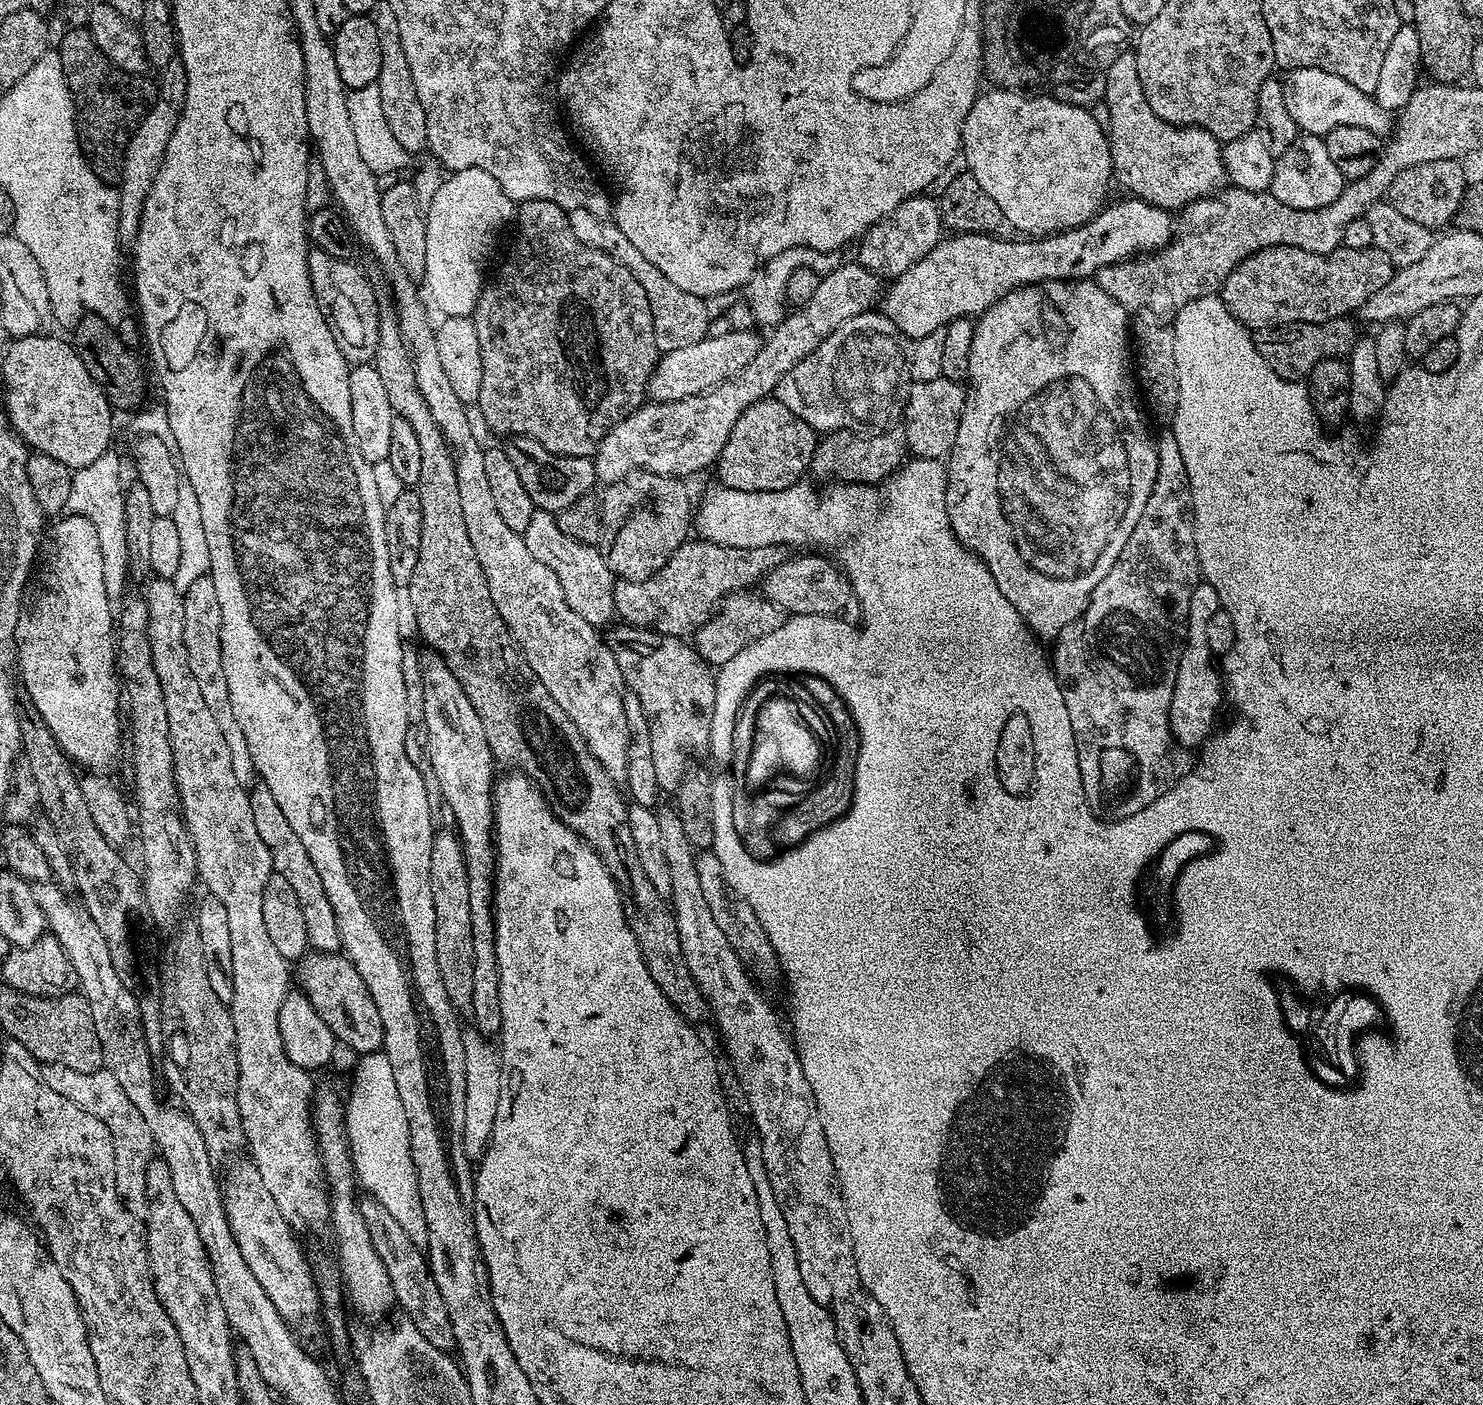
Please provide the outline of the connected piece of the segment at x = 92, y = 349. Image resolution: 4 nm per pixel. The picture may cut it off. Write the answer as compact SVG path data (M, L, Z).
M84 316L70 332L70 343L76 349L78 358L82 358L82 366L90 370L90 378L102 386L106 398L113 409L128 412L139 409L144 400L144 368L140 365L137 353L127 348L118 338L115 327L106 323L100 316Z

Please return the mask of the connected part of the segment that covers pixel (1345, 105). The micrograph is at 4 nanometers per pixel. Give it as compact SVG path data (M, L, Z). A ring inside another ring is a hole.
M1294 68L1283 77L1286 110L1290 110L1290 118L1294 118L1297 129L1309 136L1324 137L1330 130L1338 126L1362 126L1362 130L1370 130L1378 137L1384 138L1393 131L1394 116L1391 111L1383 109L1369 93L1358 90L1358 86L1350 86L1346 78L1338 78L1338 74L1330 74L1317 68Z

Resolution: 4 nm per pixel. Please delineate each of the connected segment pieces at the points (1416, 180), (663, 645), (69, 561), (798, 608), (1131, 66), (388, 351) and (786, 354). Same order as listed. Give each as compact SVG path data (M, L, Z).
M1439 160L1402 170L1388 187L1387 203L1392 204L1394 210L1401 212L1405 218L1418 222L1418 226L1426 226L1433 230L1447 229L1455 221L1462 206L1466 187L1462 165L1460 160Z
M613 627L613 632L607 633L606 643L618 662L627 691L638 694L638 702L642 702L648 713L654 778L658 778L661 793L674 794L689 775L688 763L692 755L703 748L705 751L710 745L716 678L695 647L681 637L649 635L643 628L619 627Z
M64 514L53 524L56 525L47 529L46 543L42 548L42 563L38 568L40 581L31 585L30 595L18 618L18 676L23 691L25 688L32 699L31 707L41 716L42 722L46 722L56 744L68 759L89 773L108 774L120 756L122 683L117 667L114 604L106 594L106 581L102 578L102 545L98 543L98 530L94 530L90 518Z
M796 554L790 559L770 570L762 581L762 594L774 606L778 606L781 612L792 616L831 616L835 617L848 603L853 603L854 593L852 584L849 583L847 575L827 555L824 554Z
M1129 50L1121 54L1111 66L1104 72L1104 77L1106 78L1106 94L1104 95L1103 101L1110 108L1110 128L1107 132L1108 134L1108 144L1112 147L1112 171L1114 173L1115 183L1120 183L1122 187L1129 188L1131 195L1135 197L1137 200L1144 200L1147 204L1153 204L1154 206L1158 206L1159 208L1165 210L1179 210L1185 208L1187 204L1193 204L1195 200L1201 200L1202 198L1206 198L1207 196L1215 196L1217 192L1221 191L1225 187L1226 177L1224 175L1224 154L1222 151L1221 141L1216 139L1214 134L1210 134L1205 128L1189 128L1187 126L1181 126L1178 124L1171 124L1170 122L1166 122L1162 118L1158 118L1158 114L1154 114L1154 110L1150 110L1150 102L1146 102L1146 94L1142 90L1142 82L1138 76L1138 62L1136 61L1136 53L1135 51Z
M381 303L380 306L380 338L374 367L386 386L386 395L390 398L393 412L413 427L422 450L422 472L418 483L422 502L422 546L418 554L418 566L414 566L414 578L406 586L408 600L412 603L412 616L416 619L416 628L420 631L421 638L428 643L427 647L442 657L446 666L454 670L454 678L462 682L462 690L466 690L470 706L474 706L474 710L478 710L478 718L482 718L482 726L486 730L486 742L490 742L493 761L501 765L504 763L505 769L529 776L552 807L554 815L600 855L606 870L610 870L610 878L614 878L616 888L620 892L620 901L624 904L628 925L634 938L638 938L638 946L644 955L646 970L650 970L650 978L658 982L658 990L666 994L668 1003L680 1011L683 1020L687 1020L693 1026L700 1026L704 1019L706 1021L709 1019L708 1003L702 990L698 990L698 982L694 982L690 974L690 966L686 966L686 958L682 958L682 942L669 901L662 894L658 894L658 890L654 890L650 878L646 878L646 873L642 871L642 862L638 859L638 850L634 850L634 838L630 834L628 804L625 799L623 801L620 798L616 790L617 781L611 780L603 766L594 758L594 754L590 754L582 734L578 734L578 726L570 722L566 710L558 706L558 702L550 696L550 690L546 690L538 674L530 670L526 658L516 645L515 638L502 622L498 606L494 606L490 598L490 586L486 582L486 574L482 574L482 566L474 554L470 534L466 532L466 521L462 518L462 498L458 494L454 453L434 422L430 406L426 406L426 398L418 390L418 382L412 369L412 357L400 332L400 323L393 305L387 303Z
M859 262L840 264L833 272L823 273L818 282L818 290L803 307L785 315L776 327L771 329L772 337L761 343L758 354L731 380L722 382L717 388L710 388L701 396L682 398L674 402L645 402L634 414L604 433L592 465L597 481L607 486L626 478L637 470L657 472L660 476L689 478L703 468L711 469L716 457L722 454L734 422L754 402L771 397L778 382L799 360L804 360L842 322L850 322L858 314L869 311L872 304L881 299L882 280Z

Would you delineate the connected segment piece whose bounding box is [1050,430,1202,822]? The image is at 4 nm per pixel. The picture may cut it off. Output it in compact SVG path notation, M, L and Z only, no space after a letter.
M1164 430L1164 433L1158 436L1155 445L1158 470L1154 478L1154 486L1150 490L1150 498L1146 498L1142 518L1138 518L1138 526L1134 526L1134 534L1130 534L1126 546L1122 546L1122 554L1118 554L1118 562L1114 562L1114 566L1110 566L1110 574L1106 574L1106 578L1102 578L1102 582L1098 582L1098 586L1094 586L1083 614L1069 628L1060 631L1060 635L1054 640L1056 649L1050 652L1050 663L1060 683L1062 698L1066 698L1066 710L1070 710L1070 726L1074 730L1076 749L1078 750L1080 785L1084 787L1084 793L1088 799L1088 805L1092 807L1092 813L1105 822L1128 822L1139 817L1136 815L1143 808L1144 811L1151 809L1152 803L1158 798L1162 798L1174 786L1174 782L1181 780L1185 771L1194 763L1193 757L1186 754L1185 749L1177 745L1170 730L1170 698L1174 698L1174 682L1178 678L1180 655L1184 649L1184 637L1188 630L1190 594L1194 594L1194 586L1201 583L1202 580L1198 550L1192 529L1192 495L1186 474L1186 462L1182 462L1182 450L1178 450L1178 442L1172 431Z

